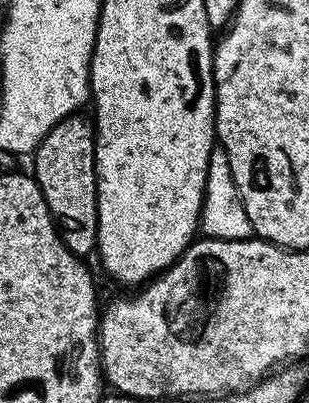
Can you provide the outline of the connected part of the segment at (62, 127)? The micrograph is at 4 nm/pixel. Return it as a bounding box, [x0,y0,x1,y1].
[31,113,97,257]

